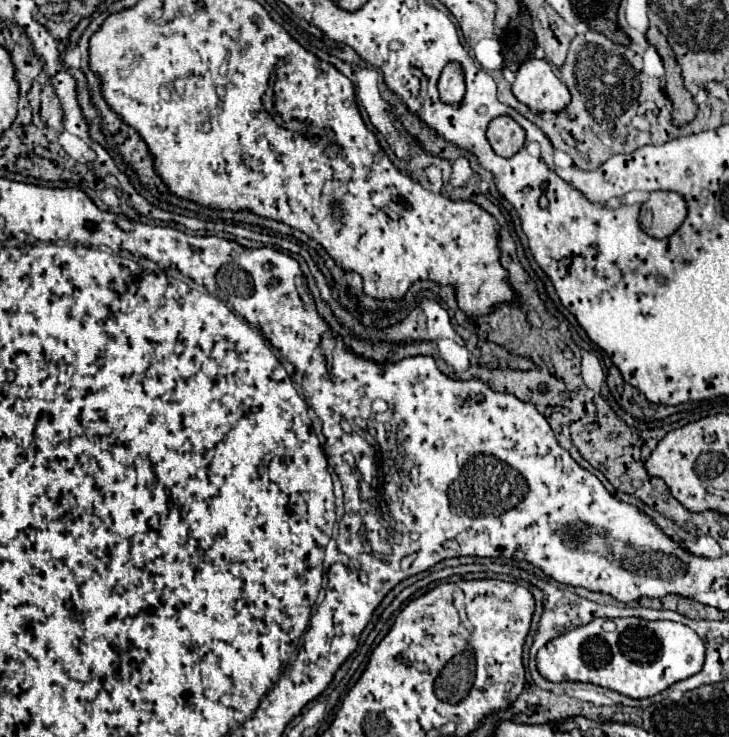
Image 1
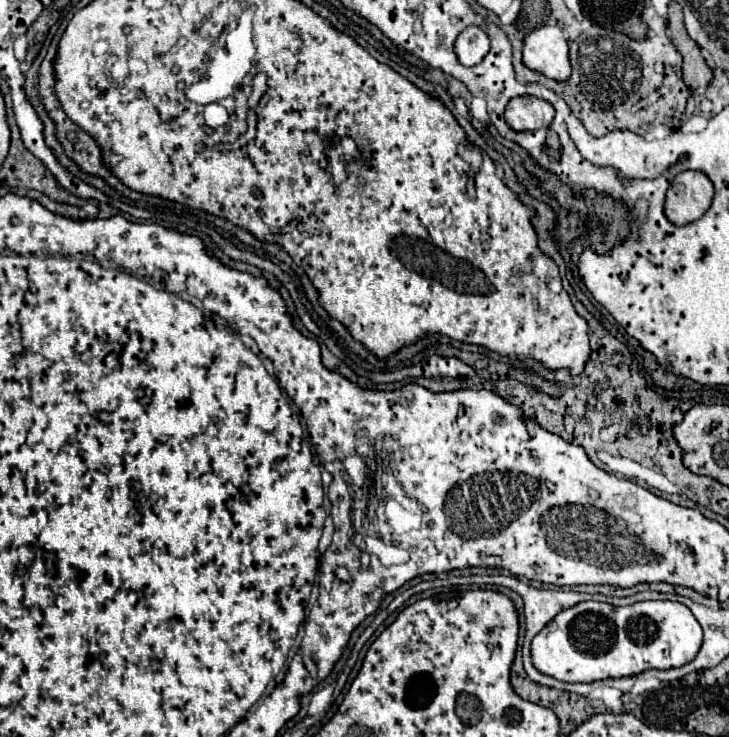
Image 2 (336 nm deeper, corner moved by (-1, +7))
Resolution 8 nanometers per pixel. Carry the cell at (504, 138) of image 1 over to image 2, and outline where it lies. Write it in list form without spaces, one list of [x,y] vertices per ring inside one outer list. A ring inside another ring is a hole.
[[[522,95],[514,97],[506,107],[506,123],[514,131],[534,131],[534,129],[550,129],[554,119],[554,107],[538,97]]]

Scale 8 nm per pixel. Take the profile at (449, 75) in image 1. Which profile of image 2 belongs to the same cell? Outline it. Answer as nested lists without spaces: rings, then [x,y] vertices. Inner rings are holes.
[[[478,25],[466,27],[456,39],[456,55],[460,63],[466,67],[478,65],[488,55],[488,49],[490,49],[490,39],[486,31],[480,29]]]

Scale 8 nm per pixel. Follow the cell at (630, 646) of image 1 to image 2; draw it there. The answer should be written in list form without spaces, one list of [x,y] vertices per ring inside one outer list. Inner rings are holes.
[[[584,601],[560,611],[532,639],[530,651],[540,673],[566,683],[592,683],[648,669],[682,667],[696,657],[700,645],[702,627],[680,601],[640,601],[628,607]]]

